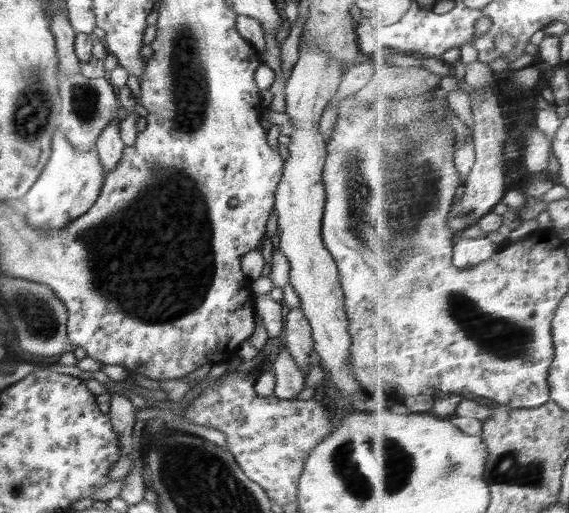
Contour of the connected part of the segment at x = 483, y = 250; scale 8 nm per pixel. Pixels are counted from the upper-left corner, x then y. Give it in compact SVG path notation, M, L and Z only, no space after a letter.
M487 237L465 238L454 245L454 265L460 269L470 269L491 260L502 247Z

